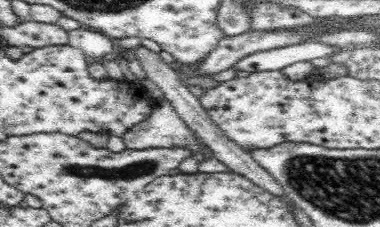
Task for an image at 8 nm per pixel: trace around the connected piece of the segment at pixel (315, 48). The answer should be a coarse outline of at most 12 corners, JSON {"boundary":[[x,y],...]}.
{"boundary":[[300,44],[252,53],[235,69],[282,71],[294,63],[330,57],[331,45]]}

